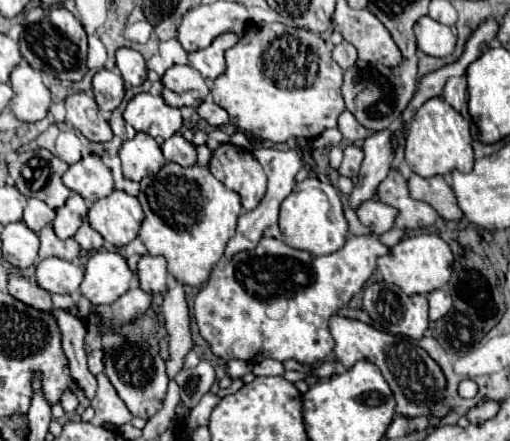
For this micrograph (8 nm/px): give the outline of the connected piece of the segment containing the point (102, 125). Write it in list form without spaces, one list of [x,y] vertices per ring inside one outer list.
[[[74,93],[66,97],[66,123],[80,131],[88,141],[104,143],[112,139],[108,121],[100,115],[100,109],[86,93]]]

